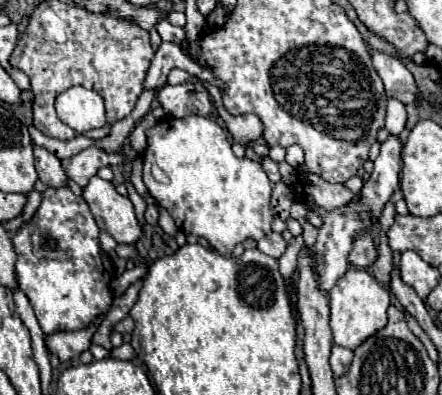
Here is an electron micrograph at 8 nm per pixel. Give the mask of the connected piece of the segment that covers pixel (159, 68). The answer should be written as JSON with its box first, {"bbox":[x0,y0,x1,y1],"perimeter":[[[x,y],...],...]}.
{"bbox":[144,42,224,88],"perimeter":[[[162,42],[160,48],[156,50],[154,58],[152,58],[152,66],[148,70],[148,78],[144,80],[144,88],[162,88],[166,84],[166,76],[168,72],[174,68],[174,66],[180,66],[180,68],[188,68],[190,74],[196,74],[198,78],[202,80],[208,80],[210,84],[218,86],[218,88],[224,88],[220,86],[220,82],[216,82],[216,78],[212,78],[210,70],[202,70],[196,62],[192,62],[182,50],[180,50],[180,44],[176,42]]]}

